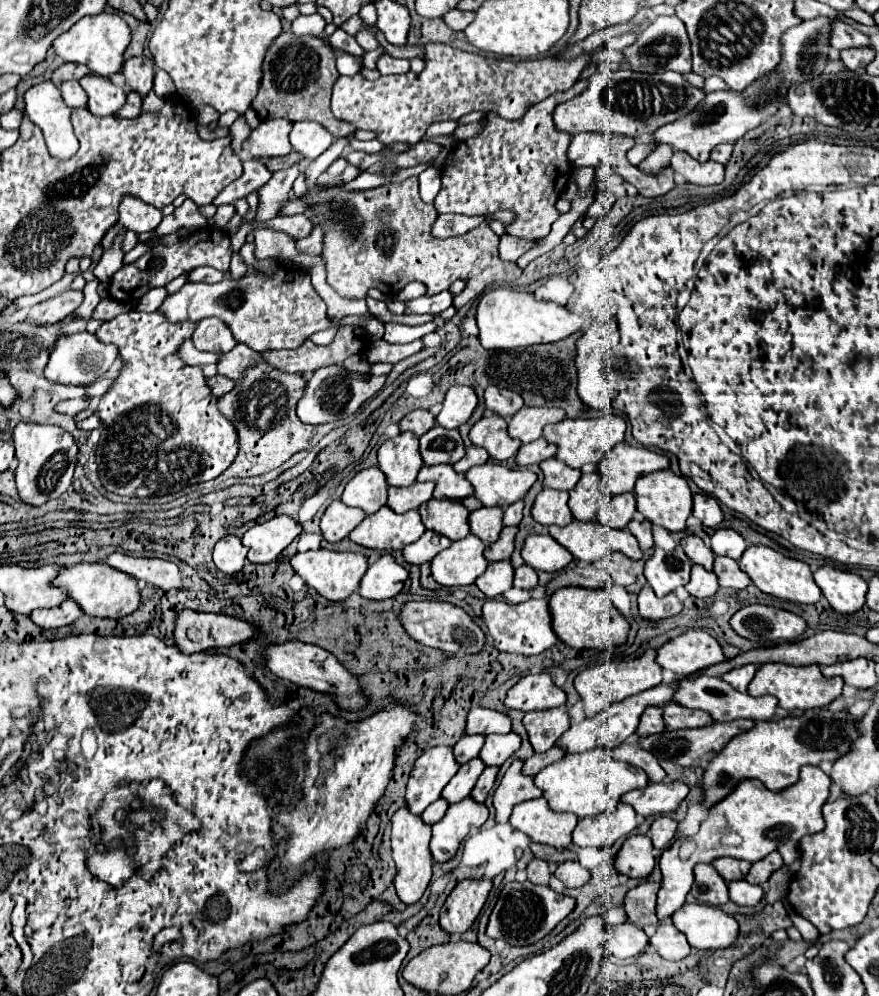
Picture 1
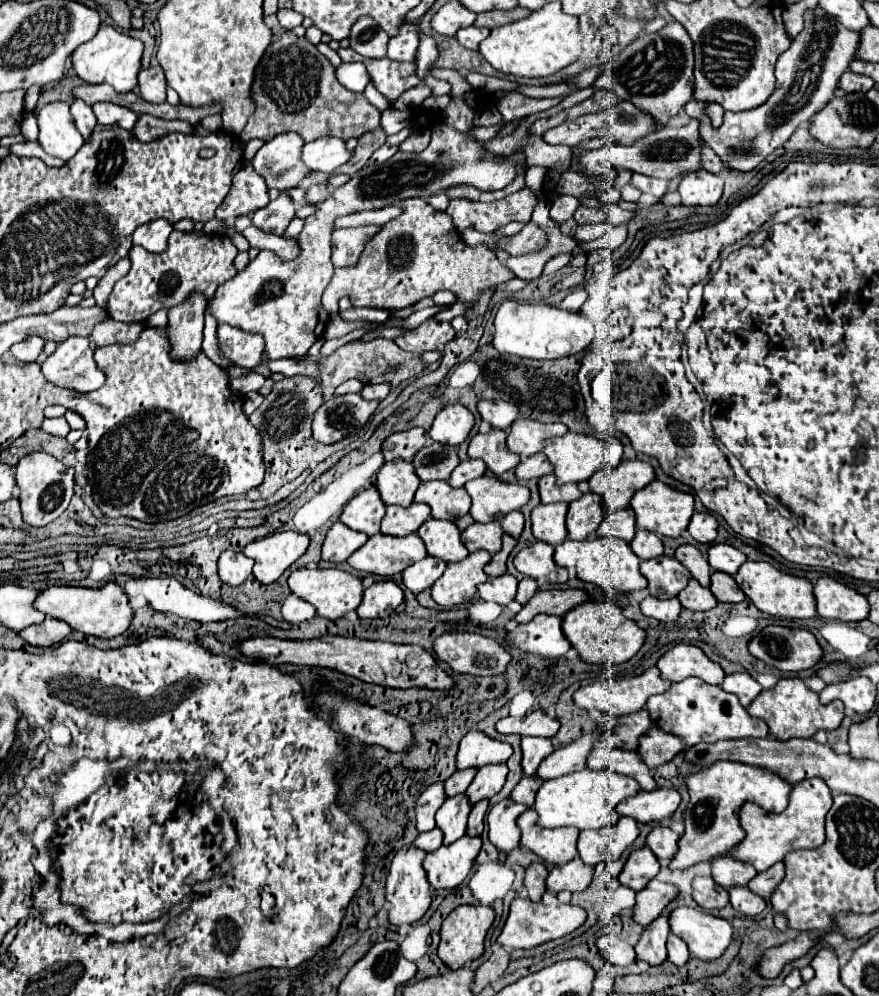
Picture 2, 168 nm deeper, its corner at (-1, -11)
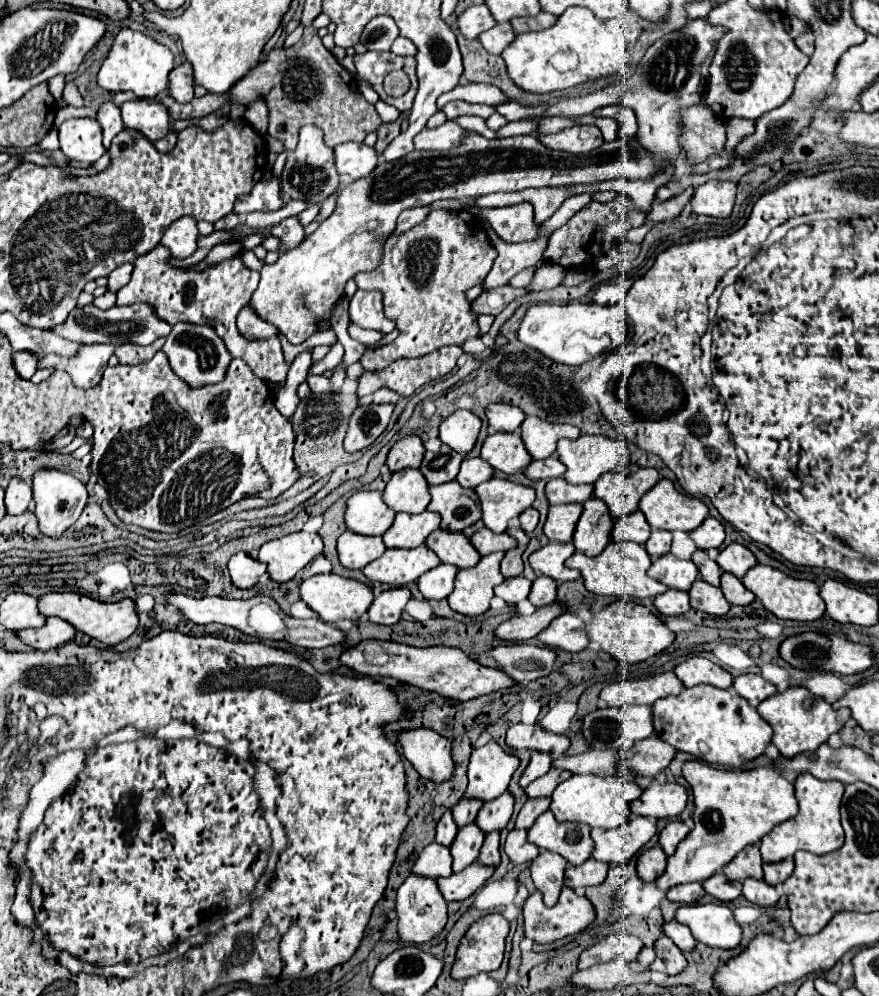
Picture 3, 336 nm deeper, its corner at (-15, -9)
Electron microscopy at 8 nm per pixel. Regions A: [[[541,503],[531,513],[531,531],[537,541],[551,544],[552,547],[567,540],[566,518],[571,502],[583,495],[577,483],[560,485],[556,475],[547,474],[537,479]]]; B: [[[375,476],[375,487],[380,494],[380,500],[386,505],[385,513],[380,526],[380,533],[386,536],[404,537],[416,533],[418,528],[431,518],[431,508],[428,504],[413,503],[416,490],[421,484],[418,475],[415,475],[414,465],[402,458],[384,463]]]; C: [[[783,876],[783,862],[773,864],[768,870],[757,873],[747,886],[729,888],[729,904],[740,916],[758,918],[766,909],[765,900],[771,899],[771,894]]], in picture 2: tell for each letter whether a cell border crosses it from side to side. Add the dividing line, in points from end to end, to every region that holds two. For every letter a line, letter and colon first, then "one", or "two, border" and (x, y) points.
A: two, border (541, 503), (564, 501), (569, 504)
B: two, border (413, 503), (406, 507), (392, 504), (386, 506)
C: two, border (748, 885), (747, 887), (751, 891), (765, 899)

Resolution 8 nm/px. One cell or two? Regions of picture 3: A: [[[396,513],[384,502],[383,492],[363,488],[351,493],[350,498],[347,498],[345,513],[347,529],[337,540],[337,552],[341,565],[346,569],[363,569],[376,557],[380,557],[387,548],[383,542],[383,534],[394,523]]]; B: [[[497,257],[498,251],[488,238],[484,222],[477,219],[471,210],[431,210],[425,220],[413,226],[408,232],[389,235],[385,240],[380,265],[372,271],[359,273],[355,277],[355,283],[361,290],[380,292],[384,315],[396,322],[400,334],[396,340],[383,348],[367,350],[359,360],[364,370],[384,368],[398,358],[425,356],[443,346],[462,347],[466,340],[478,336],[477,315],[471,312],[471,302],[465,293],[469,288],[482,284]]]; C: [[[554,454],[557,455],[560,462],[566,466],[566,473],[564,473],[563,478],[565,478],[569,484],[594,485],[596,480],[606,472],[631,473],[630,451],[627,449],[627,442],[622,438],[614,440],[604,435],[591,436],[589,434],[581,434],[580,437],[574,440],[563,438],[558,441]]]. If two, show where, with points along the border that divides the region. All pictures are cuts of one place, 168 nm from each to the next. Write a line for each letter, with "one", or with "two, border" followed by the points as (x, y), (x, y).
A: two, border (346, 529), (368, 536), (382, 537)
B: one
C: one

